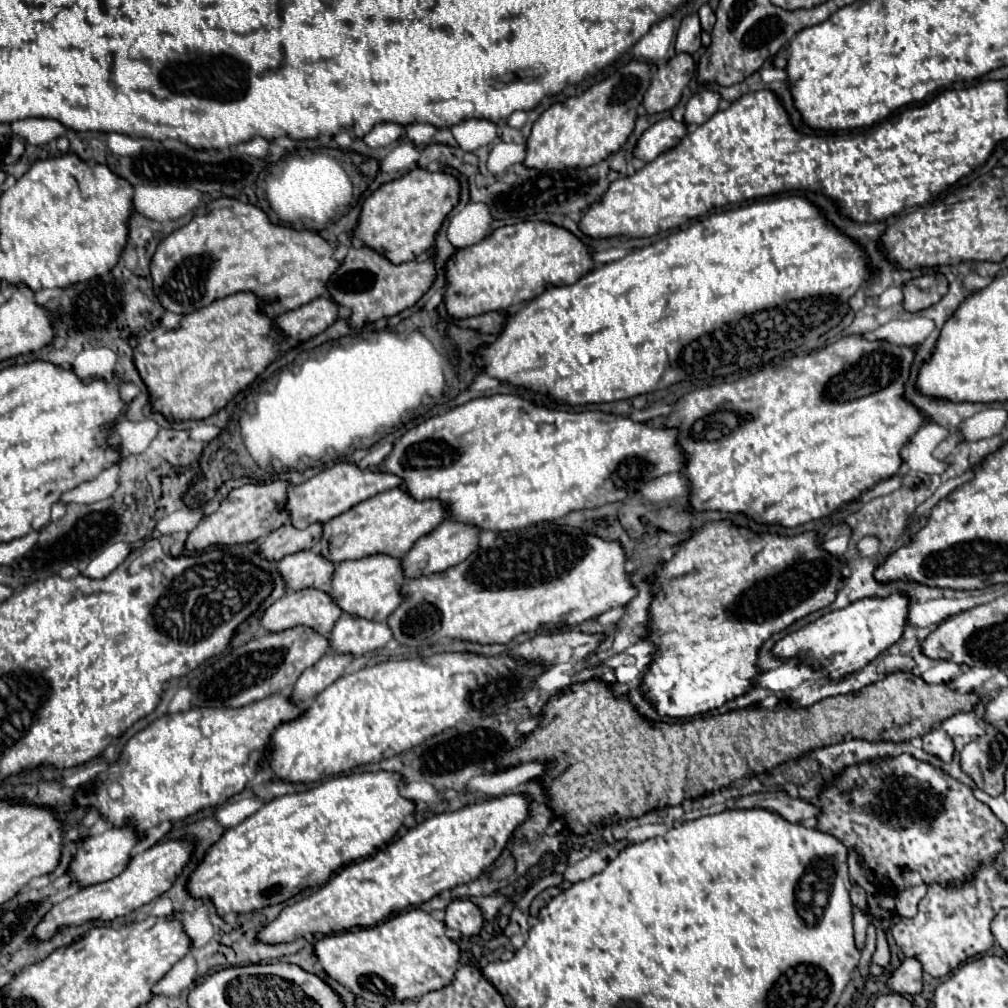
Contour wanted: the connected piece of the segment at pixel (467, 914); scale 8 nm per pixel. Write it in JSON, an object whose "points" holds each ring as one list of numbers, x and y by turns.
{"points":[[455,899,447,907,445,925,459,929,463,935,477,935,483,929,483,913,469,899]]}

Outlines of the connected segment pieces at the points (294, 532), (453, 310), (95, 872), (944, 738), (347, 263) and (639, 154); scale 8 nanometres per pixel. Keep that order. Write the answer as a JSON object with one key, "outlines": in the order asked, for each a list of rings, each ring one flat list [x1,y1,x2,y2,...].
{"outlines":[[[313,523,307,529,295,529,293,525,283,525,269,533,263,543,259,543,259,555,267,561,279,561,285,555,293,555,305,549,313,549,321,541,321,523]],[[523,221,517,225,495,229,483,241,479,241,471,247,457,249,449,257,449,261,445,263,447,287,445,287,443,303,447,307,447,313,453,319,475,317,475,315,483,315,489,311,505,311,511,305,519,305,523,301,537,297,547,287,575,283,575,279,579,279,579,275,585,275,587,271,591,271,593,265,595,263,591,259,589,249,567,229,561,229,561,227,555,227,551,223,543,223,543,221,537,221,537,223]],[[131,825,121,827,121,829,107,829,105,833,101,833,97,837,85,839,81,843,81,849,77,847,77,851,75,851,75,855,73,855,71,863,69,863,67,873,71,875,71,881,81,885,81,887,89,887,89,885,113,879,115,875,119,875,127,867,127,863,131,859,129,851,131,851,131,847,135,843,139,843,139,835]],[[929,731,927,735,923,735,923,751,929,755,939,757,941,761,949,763,953,759,953,741,947,733,943,731]],[[351,247,347,257,341,261,339,269,327,281,327,291,331,301,339,307,347,307,349,313,349,327,359,329,359,325,375,323,377,319,391,317,401,313,407,307,413,307,419,297,431,287,435,281,433,261,427,259,423,263,407,261,401,265,393,265,383,255,375,253,369,247]],[[671,117,657,121,639,137,633,155,641,161,653,161,663,151,675,147,685,137,685,123,673,121]]]}

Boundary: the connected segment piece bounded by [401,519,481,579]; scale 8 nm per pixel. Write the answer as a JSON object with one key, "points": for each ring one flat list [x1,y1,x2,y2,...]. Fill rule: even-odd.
{"points":[[445,519,443,523,439,523,439,527,435,527,435,531,419,537,415,541,415,547,411,547,411,551,407,551,405,557,401,557,401,569,405,579,415,579,421,575,431,575,431,573,441,573,457,563,461,563,463,559,469,557,469,553,473,553,477,549,477,537,479,537,479,529,471,527,471,525,463,525,457,523,453,519]]}

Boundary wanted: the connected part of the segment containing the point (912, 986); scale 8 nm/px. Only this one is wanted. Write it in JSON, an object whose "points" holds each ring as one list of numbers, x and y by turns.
{"points":[[905,959,901,967,891,973,889,987,901,995,915,995,923,991,923,967,917,959]]}

